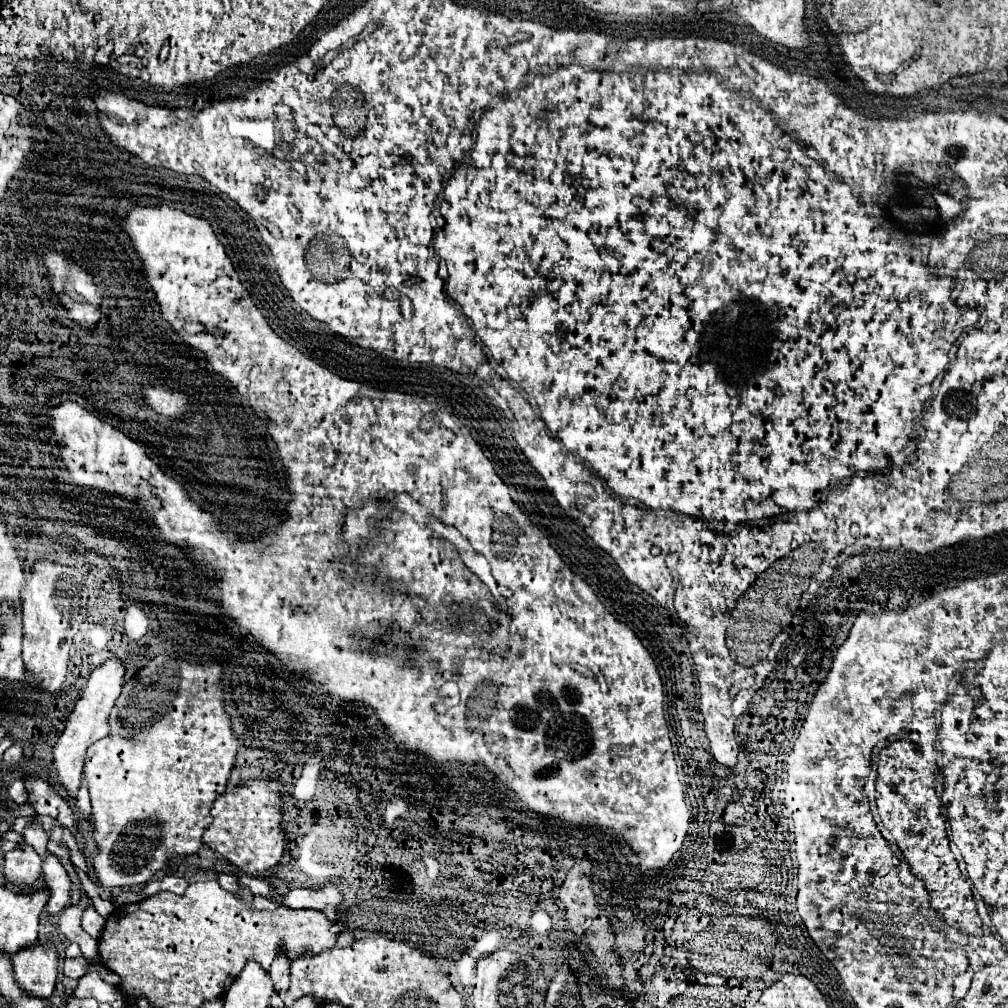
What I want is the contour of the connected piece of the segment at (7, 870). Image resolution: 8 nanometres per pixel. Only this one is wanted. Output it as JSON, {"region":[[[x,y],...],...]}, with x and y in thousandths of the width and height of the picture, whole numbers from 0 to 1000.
{"region":[[[22,837],[20,843],[8,845],[4,855],[4,869],[20,879],[24,885],[34,885],[34,877],[38,875],[42,853],[28,837]]]}

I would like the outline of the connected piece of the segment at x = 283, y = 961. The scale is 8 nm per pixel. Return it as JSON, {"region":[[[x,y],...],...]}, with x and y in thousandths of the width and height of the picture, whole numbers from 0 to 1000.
{"region":[[[278,946],[270,960],[268,960],[268,972],[272,976],[272,982],[278,986],[278,984],[284,984],[286,978],[288,978],[288,956],[286,956],[286,950],[282,946]]]}

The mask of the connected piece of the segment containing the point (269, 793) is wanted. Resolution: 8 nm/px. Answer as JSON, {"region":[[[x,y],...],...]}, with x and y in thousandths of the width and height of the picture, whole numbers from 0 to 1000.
{"region":[[[250,774],[222,786],[210,800],[212,815],[202,825],[200,833],[208,843],[216,845],[240,865],[250,869],[268,869],[282,845],[282,825],[278,821],[282,804],[278,798],[278,786],[280,778],[266,774]]]}

